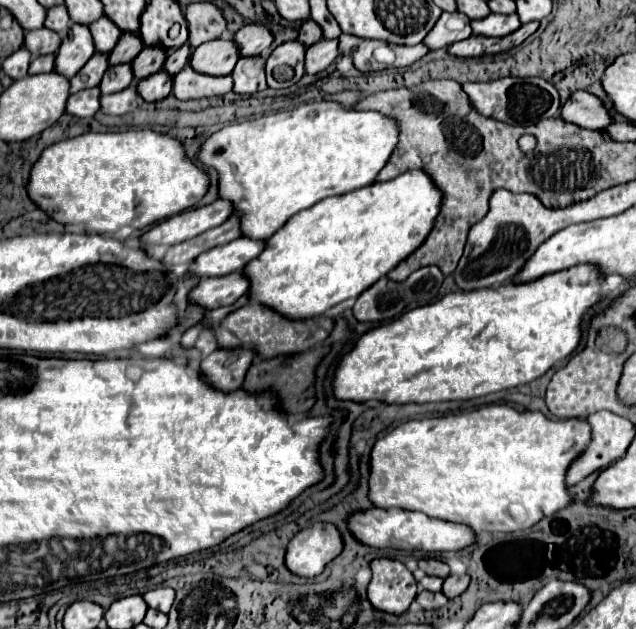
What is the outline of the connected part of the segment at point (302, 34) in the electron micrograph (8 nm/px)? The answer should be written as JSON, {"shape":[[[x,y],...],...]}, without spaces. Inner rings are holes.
{"shape":[[[308,20],[300,26],[300,32],[298,32],[298,42],[304,44],[304,46],[312,46],[314,42],[322,40],[322,34],[320,34],[320,26],[316,26],[316,22]]]}

